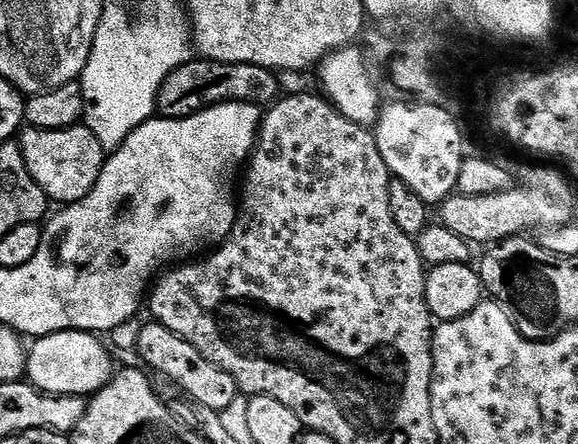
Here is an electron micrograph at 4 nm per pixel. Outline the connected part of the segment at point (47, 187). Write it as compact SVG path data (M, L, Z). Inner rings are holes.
M86 124L70 126L64 130L36 130L27 128L22 131L18 139L19 147L23 150L25 164L41 184L41 188L47 193L52 203L70 204L89 196L93 184L103 171L105 151L101 140L93 136L93 132Z

